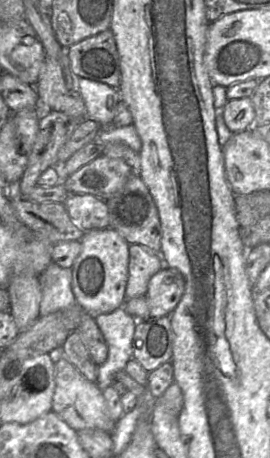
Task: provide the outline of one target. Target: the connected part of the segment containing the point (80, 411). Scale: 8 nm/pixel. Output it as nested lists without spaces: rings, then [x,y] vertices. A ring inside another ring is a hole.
[[[57,355],[55,359],[52,411],[77,432],[85,429],[99,429],[112,433],[116,426],[116,422],[110,417],[103,391],[96,383],[85,379],[77,368],[62,355]]]

